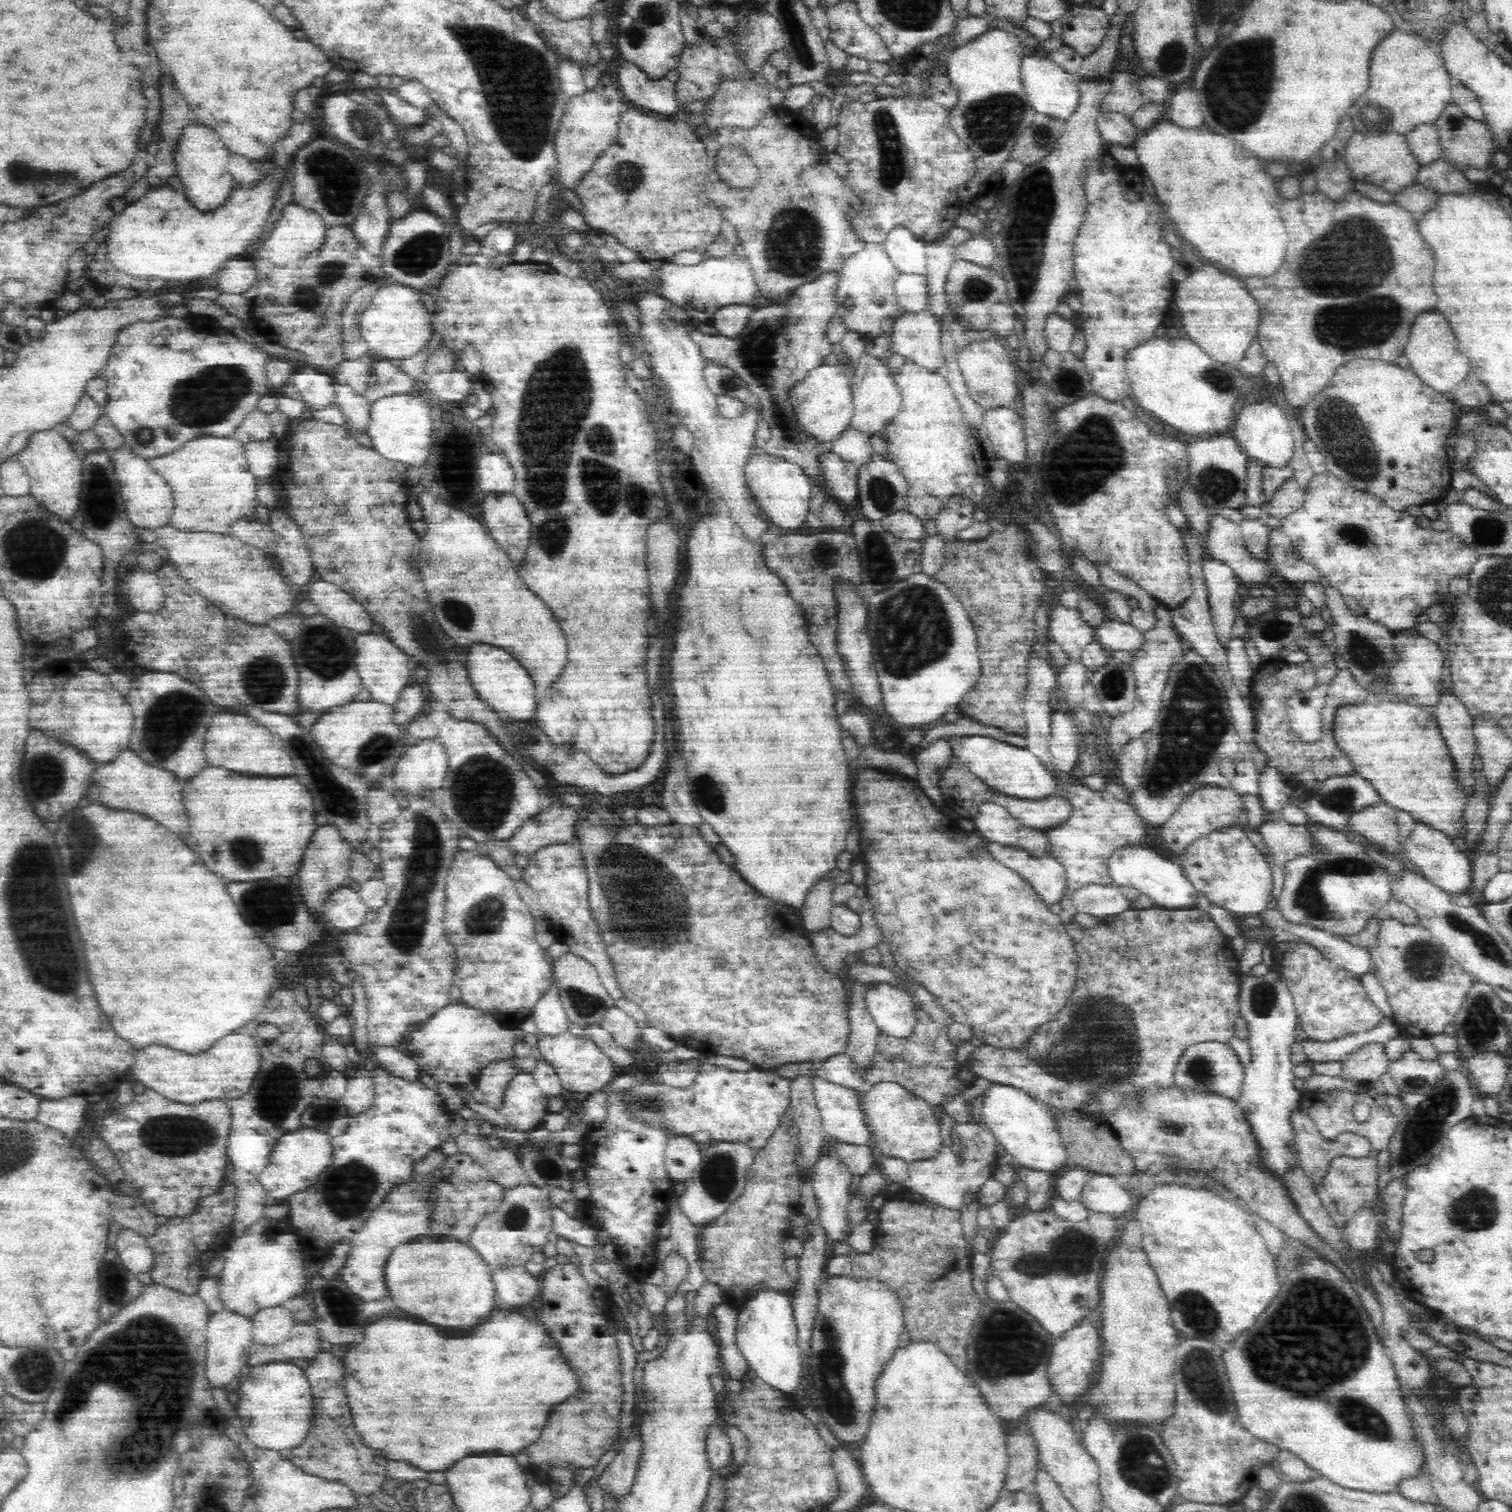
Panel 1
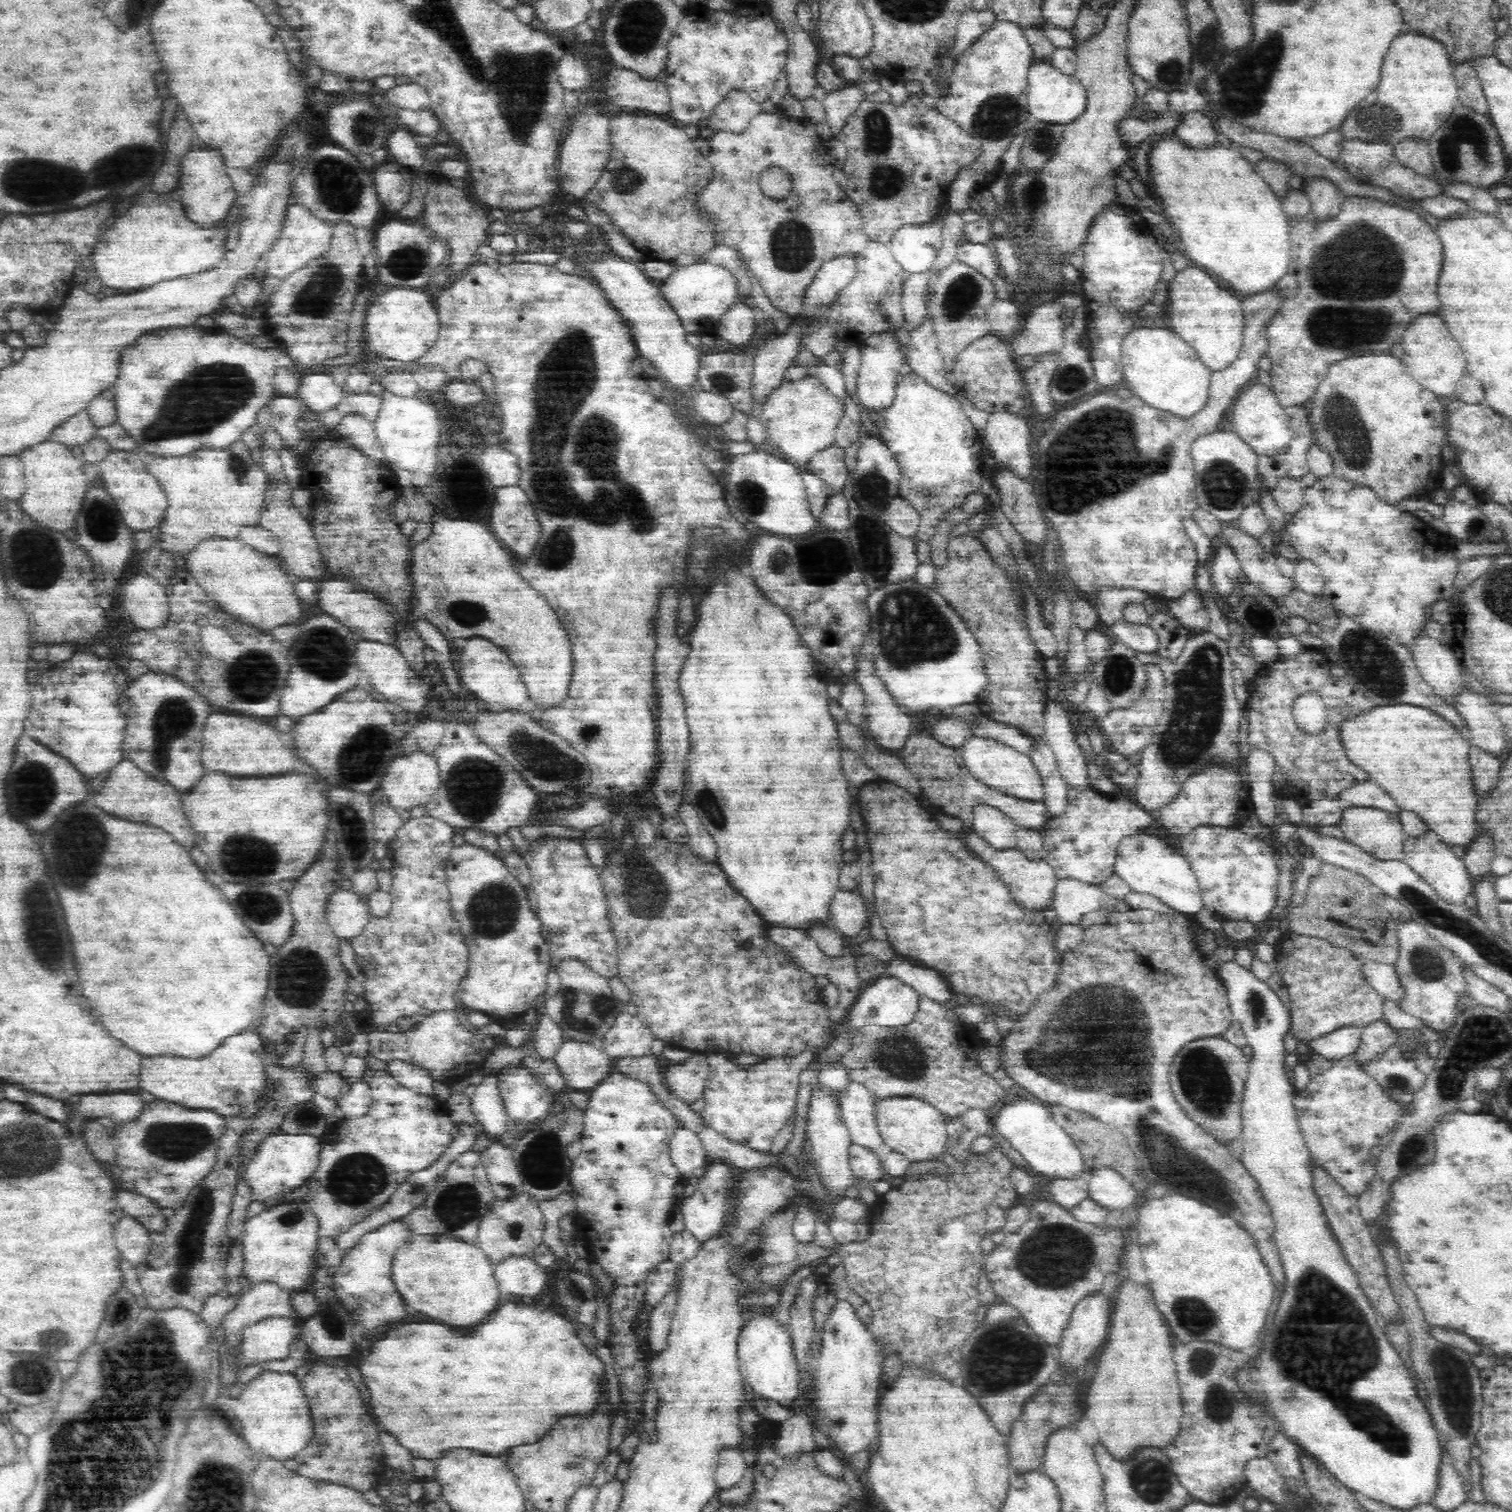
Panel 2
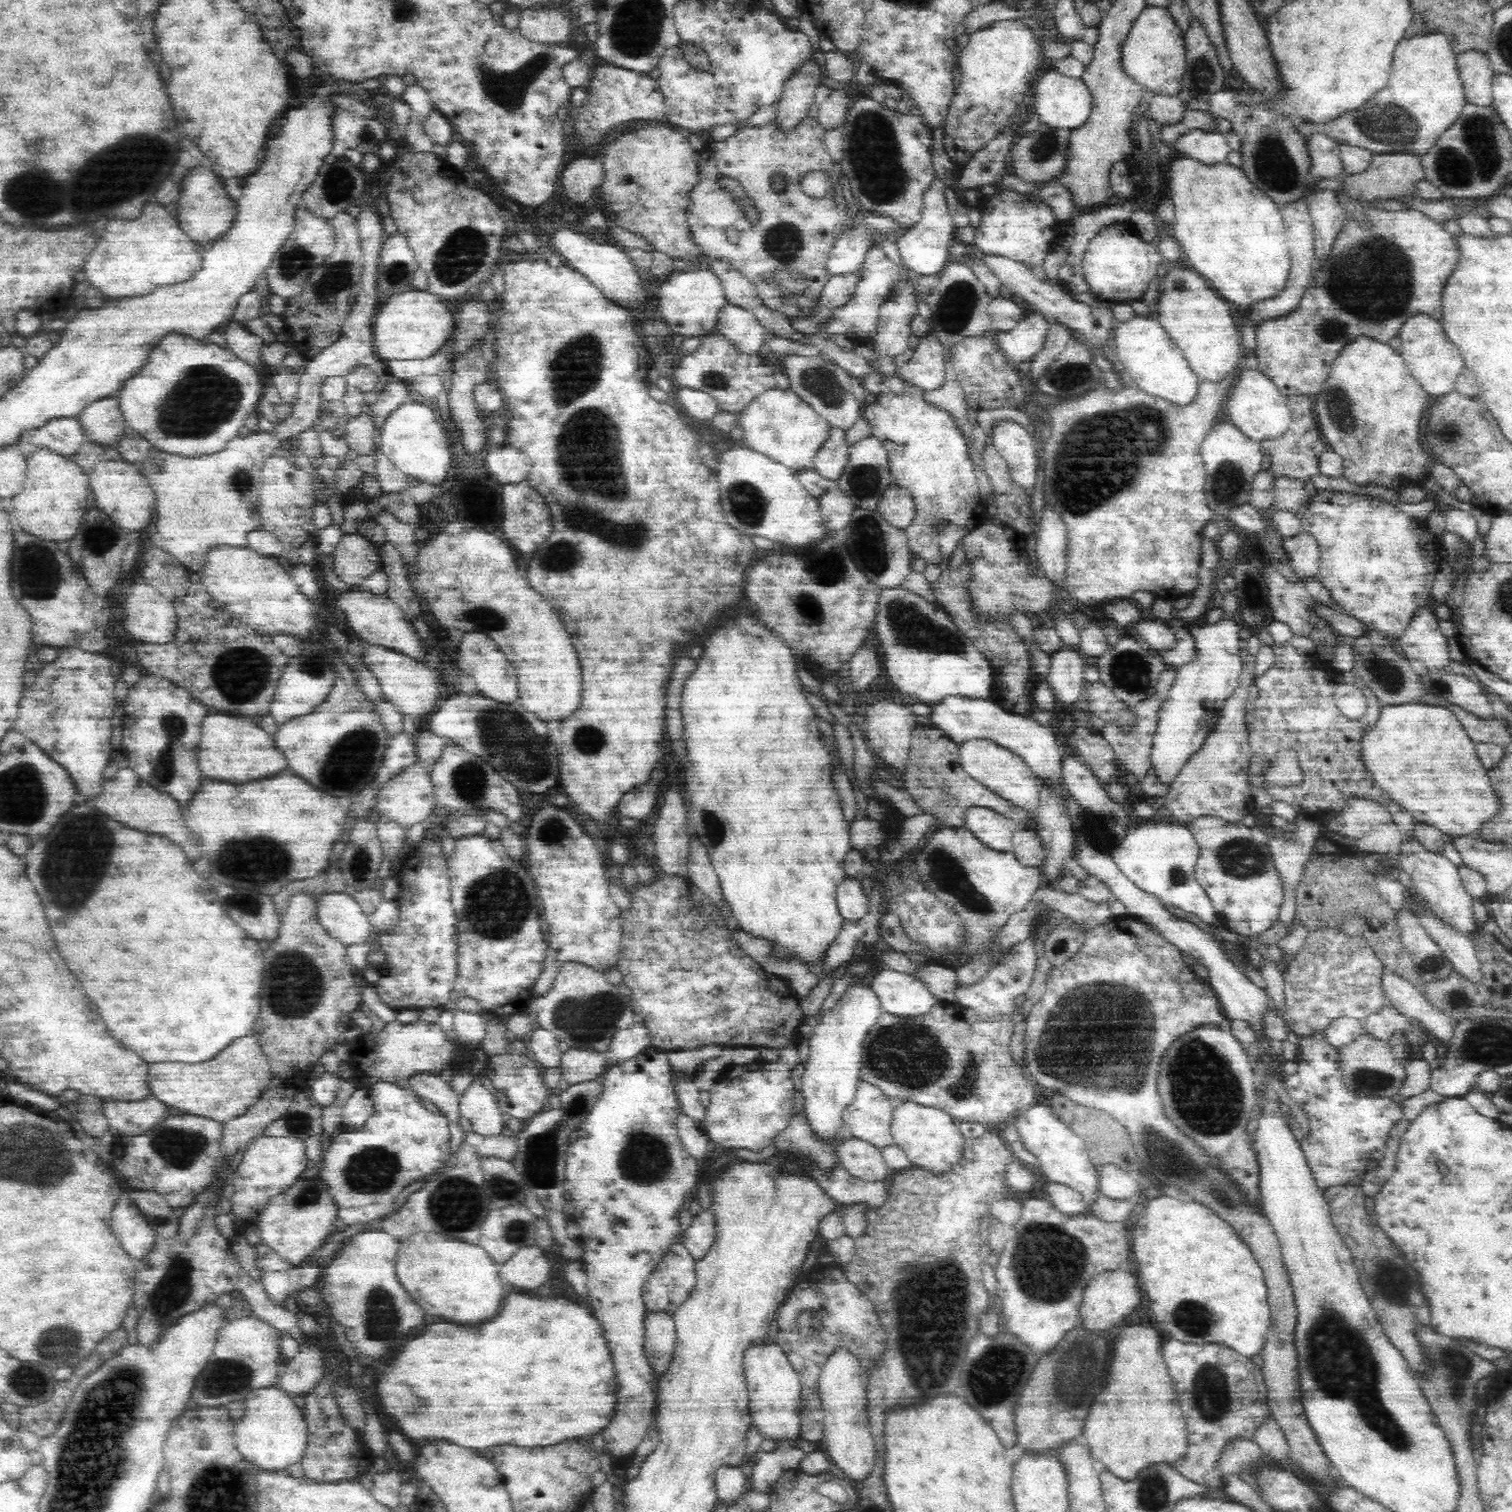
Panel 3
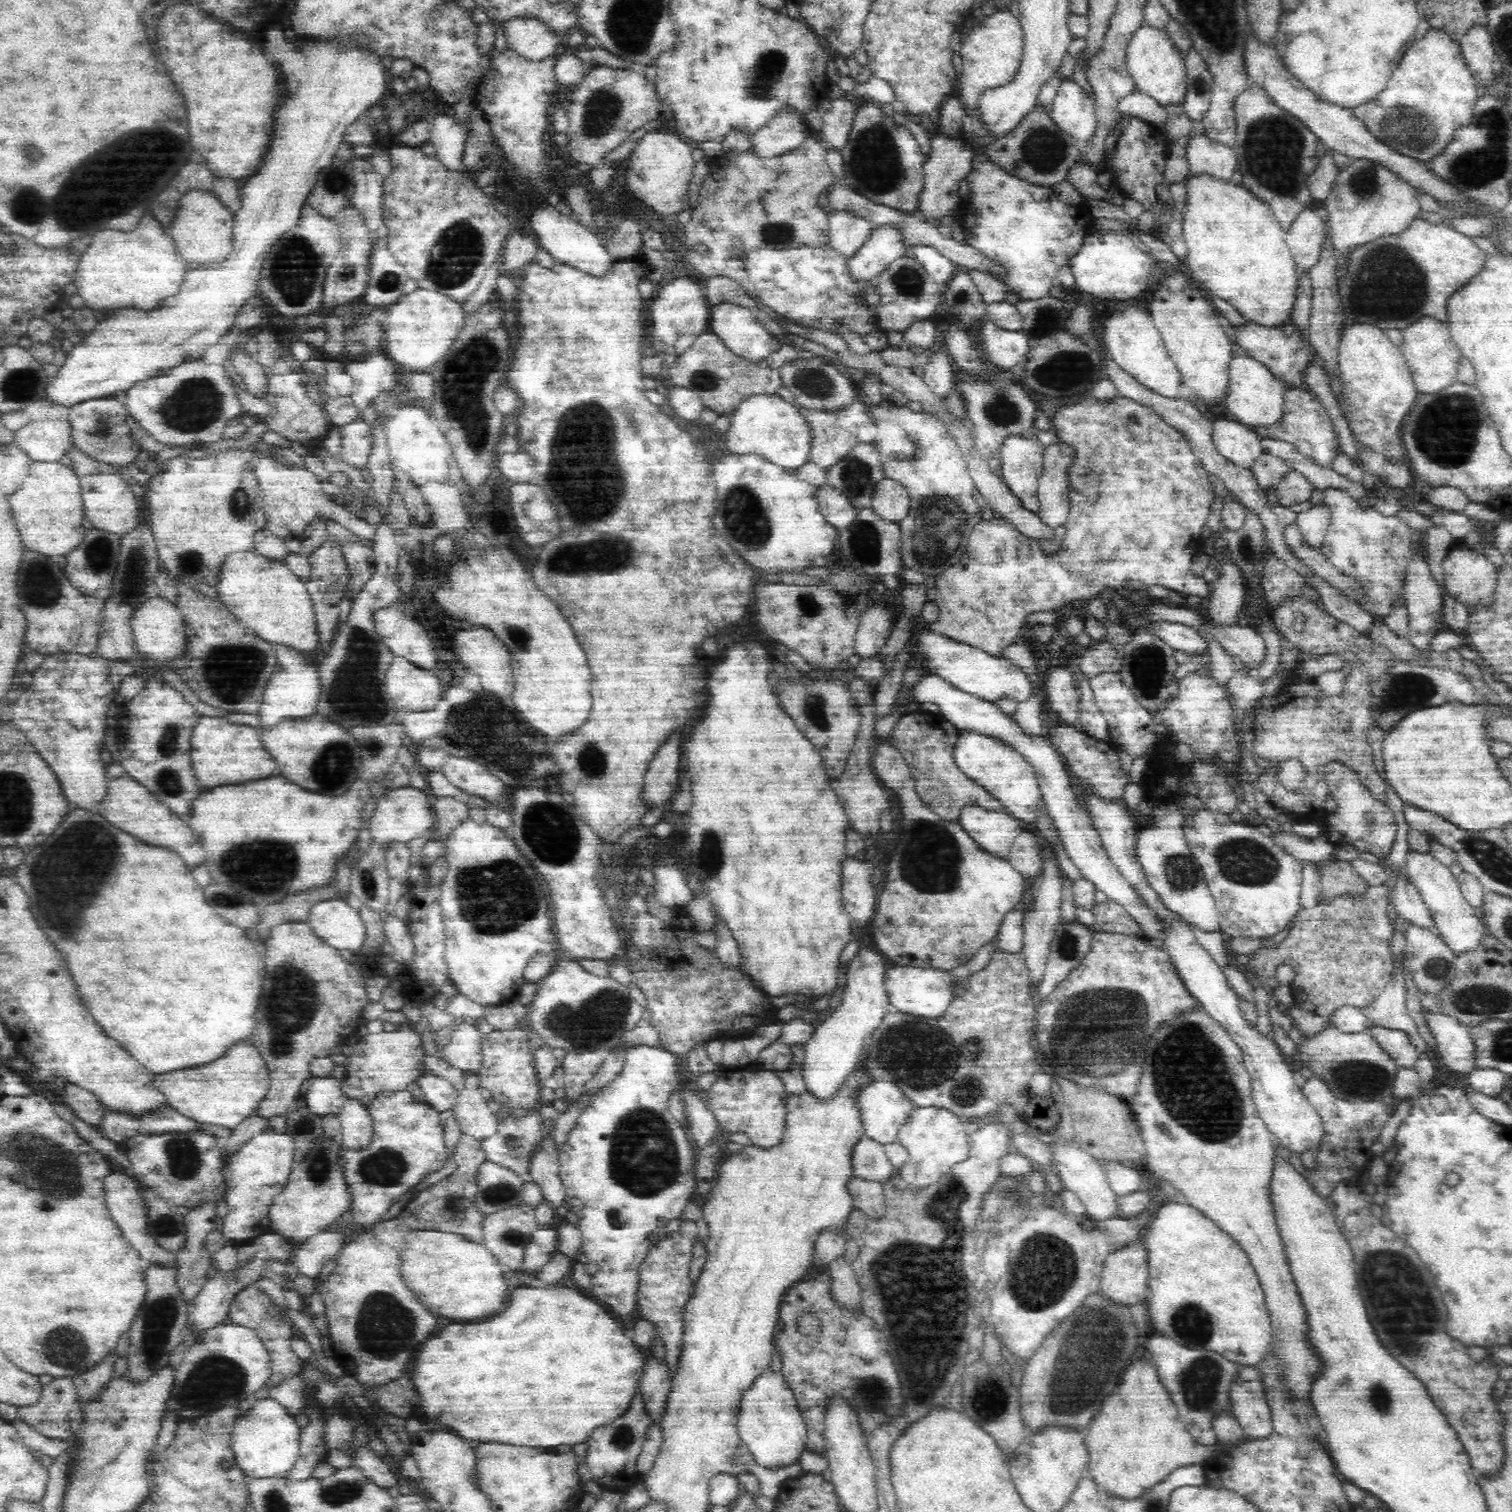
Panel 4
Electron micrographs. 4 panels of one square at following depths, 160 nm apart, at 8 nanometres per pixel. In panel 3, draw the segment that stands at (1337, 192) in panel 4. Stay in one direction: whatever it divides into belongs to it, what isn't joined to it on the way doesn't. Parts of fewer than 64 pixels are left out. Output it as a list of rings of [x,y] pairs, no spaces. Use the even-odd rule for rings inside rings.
[[[1400,150],[1398,152],[1381,152],[1374,155],[1370,166],[1360,174],[1347,175],[1343,191],[1339,194],[1339,200],[1347,211],[1362,208],[1363,200],[1379,199],[1381,195],[1402,195],[1413,193],[1418,180],[1425,176],[1422,155],[1413,150]]]

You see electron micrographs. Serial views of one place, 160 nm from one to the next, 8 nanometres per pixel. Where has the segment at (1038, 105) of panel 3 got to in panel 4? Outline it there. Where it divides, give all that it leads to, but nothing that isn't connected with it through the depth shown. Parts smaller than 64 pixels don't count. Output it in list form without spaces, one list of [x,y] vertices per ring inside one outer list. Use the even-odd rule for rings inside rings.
[[[1059,77],[1056,94],[1046,110],[1056,127],[1078,140],[1088,138],[1094,132],[1094,101],[1088,90],[1084,90],[1073,78]]]

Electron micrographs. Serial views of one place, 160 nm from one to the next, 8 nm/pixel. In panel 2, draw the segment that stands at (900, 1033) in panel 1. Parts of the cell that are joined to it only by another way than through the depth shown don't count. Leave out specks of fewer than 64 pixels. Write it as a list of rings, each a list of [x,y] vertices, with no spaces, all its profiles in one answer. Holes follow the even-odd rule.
[[[878,976],[877,978],[863,984],[859,994],[856,994],[856,1000],[847,1008],[847,1016],[838,1026],[834,1040],[828,1048],[818,1052],[811,1060],[804,1064],[804,1069],[816,1070],[820,1072],[823,1068],[828,1068],[835,1064],[837,1060],[850,1050],[856,1031],[862,1026],[878,1025],[886,1028],[898,1028],[906,1026],[912,1022],[914,1012],[916,1012],[916,991],[906,985],[902,979],[894,976]]]

